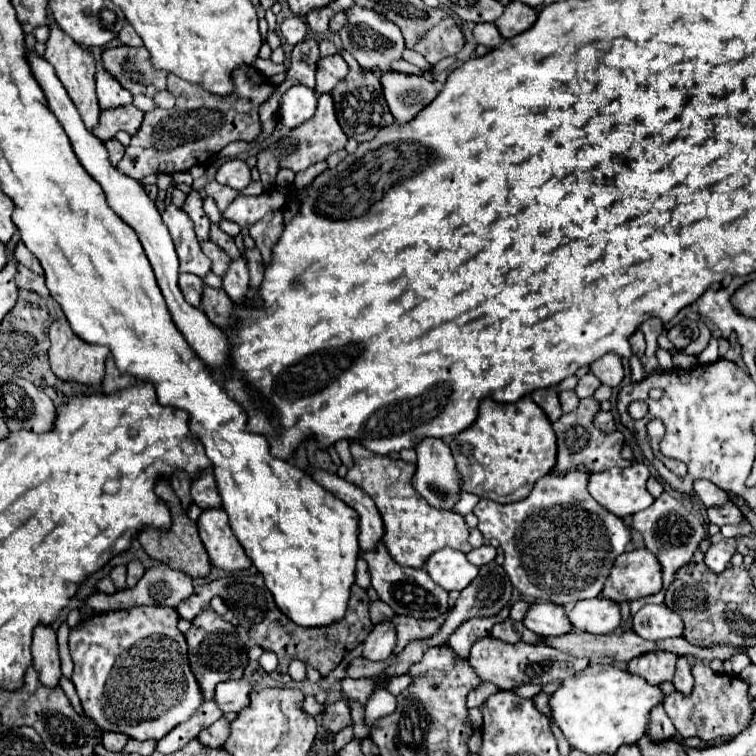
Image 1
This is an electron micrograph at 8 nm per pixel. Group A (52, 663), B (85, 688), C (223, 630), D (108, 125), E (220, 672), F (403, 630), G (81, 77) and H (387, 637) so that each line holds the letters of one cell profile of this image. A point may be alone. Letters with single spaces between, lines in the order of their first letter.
A
B
C E
D
F
G
H

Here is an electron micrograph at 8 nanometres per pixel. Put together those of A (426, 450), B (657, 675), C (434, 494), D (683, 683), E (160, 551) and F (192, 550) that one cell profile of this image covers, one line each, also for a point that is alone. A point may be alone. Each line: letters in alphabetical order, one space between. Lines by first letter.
A C
B
D
E F

